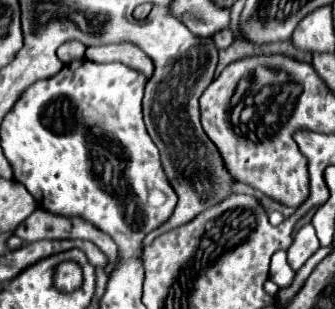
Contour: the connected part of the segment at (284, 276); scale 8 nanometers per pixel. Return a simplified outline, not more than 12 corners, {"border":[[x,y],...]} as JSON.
{"border":[[284,250],[272,256],[270,278],[284,280],[280,288],[292,284],[294,270],[286,262]]}

